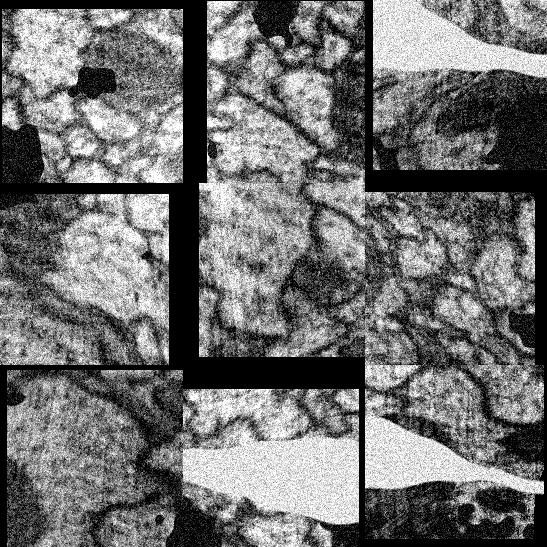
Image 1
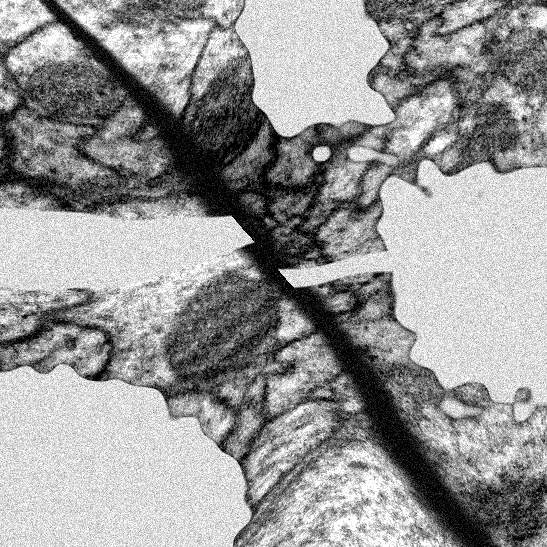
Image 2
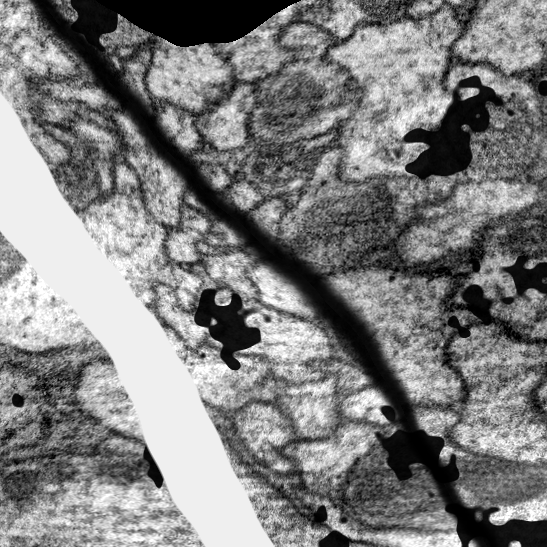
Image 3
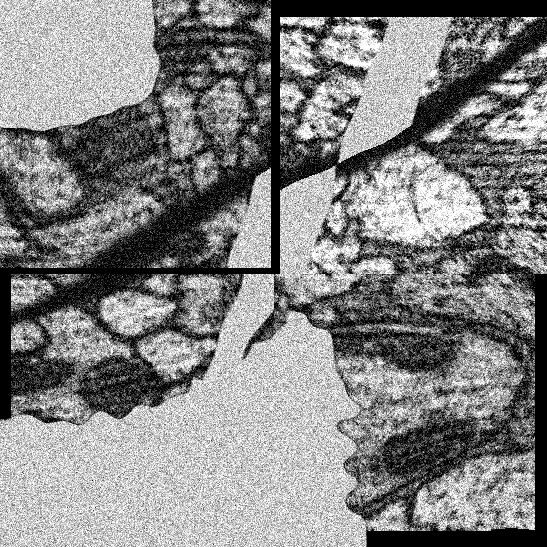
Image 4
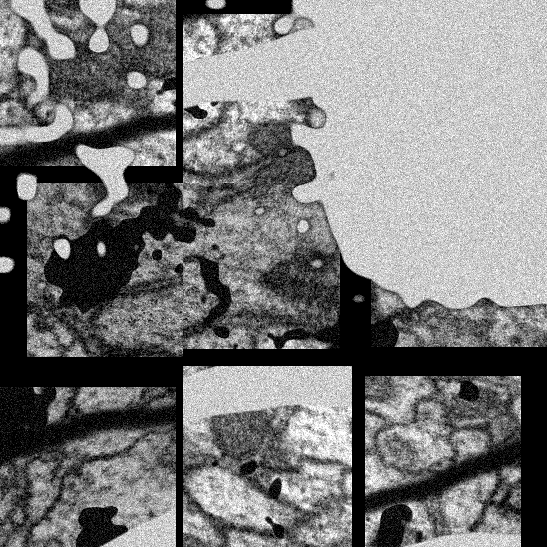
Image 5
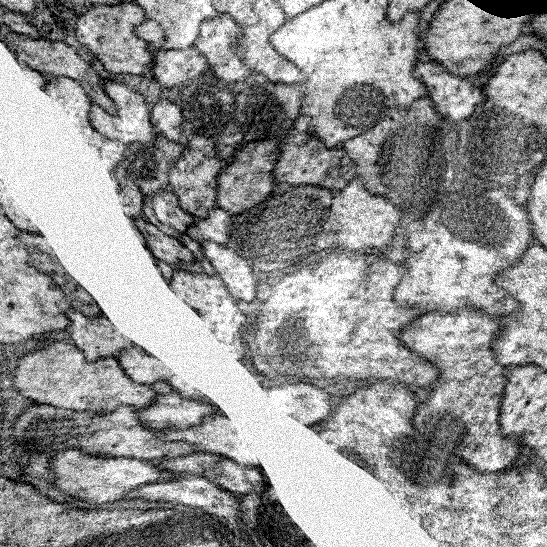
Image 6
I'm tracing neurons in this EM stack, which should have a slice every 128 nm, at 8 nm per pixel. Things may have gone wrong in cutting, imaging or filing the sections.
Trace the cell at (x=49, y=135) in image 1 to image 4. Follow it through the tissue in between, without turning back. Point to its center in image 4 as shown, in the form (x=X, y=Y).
(x=286, y=96)

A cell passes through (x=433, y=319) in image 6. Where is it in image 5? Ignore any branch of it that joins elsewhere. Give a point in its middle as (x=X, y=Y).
(x=260, y=120)

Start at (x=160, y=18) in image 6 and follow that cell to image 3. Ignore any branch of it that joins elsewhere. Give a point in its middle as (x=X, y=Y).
(x=184, y=72)

